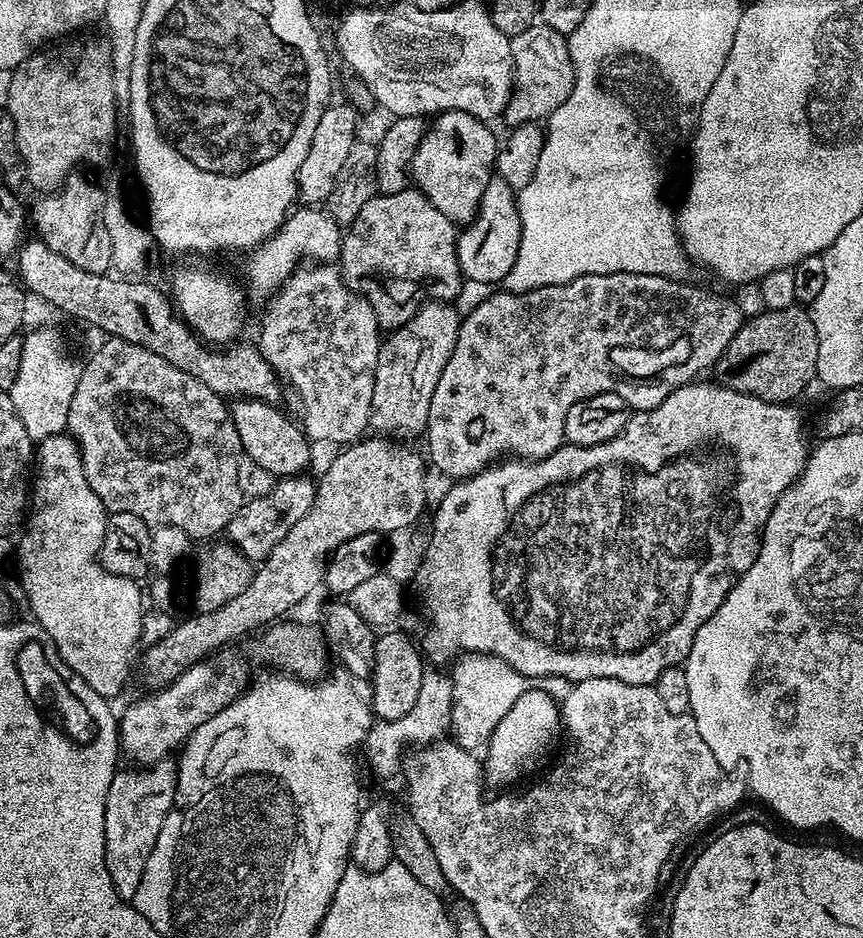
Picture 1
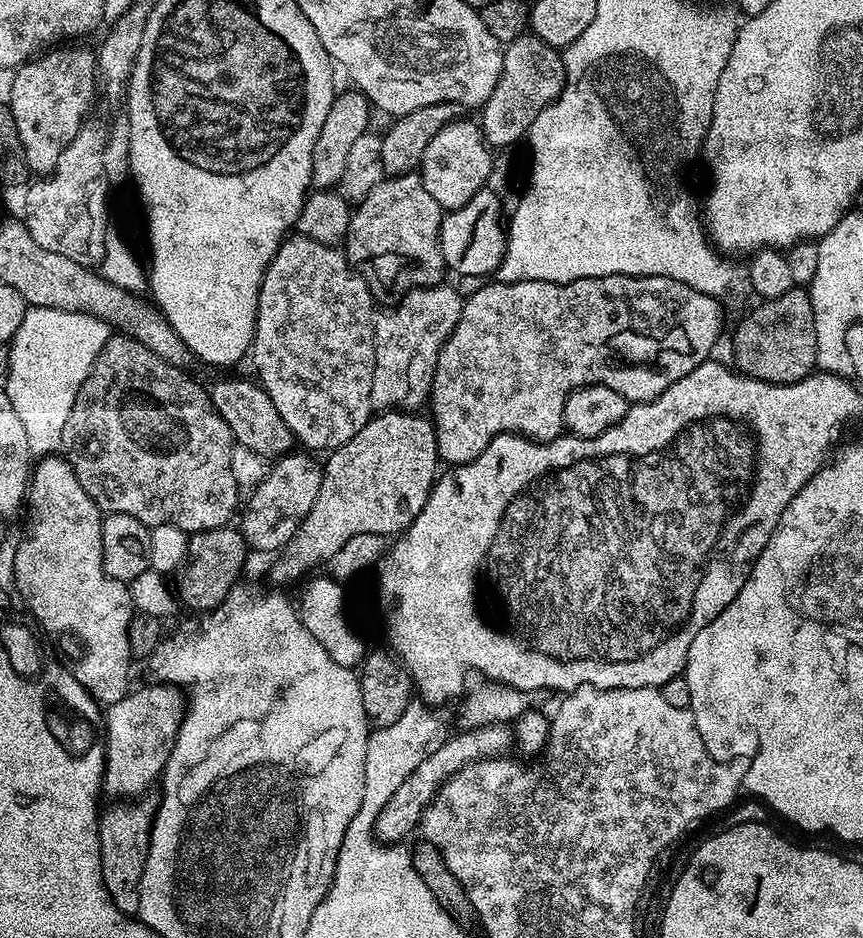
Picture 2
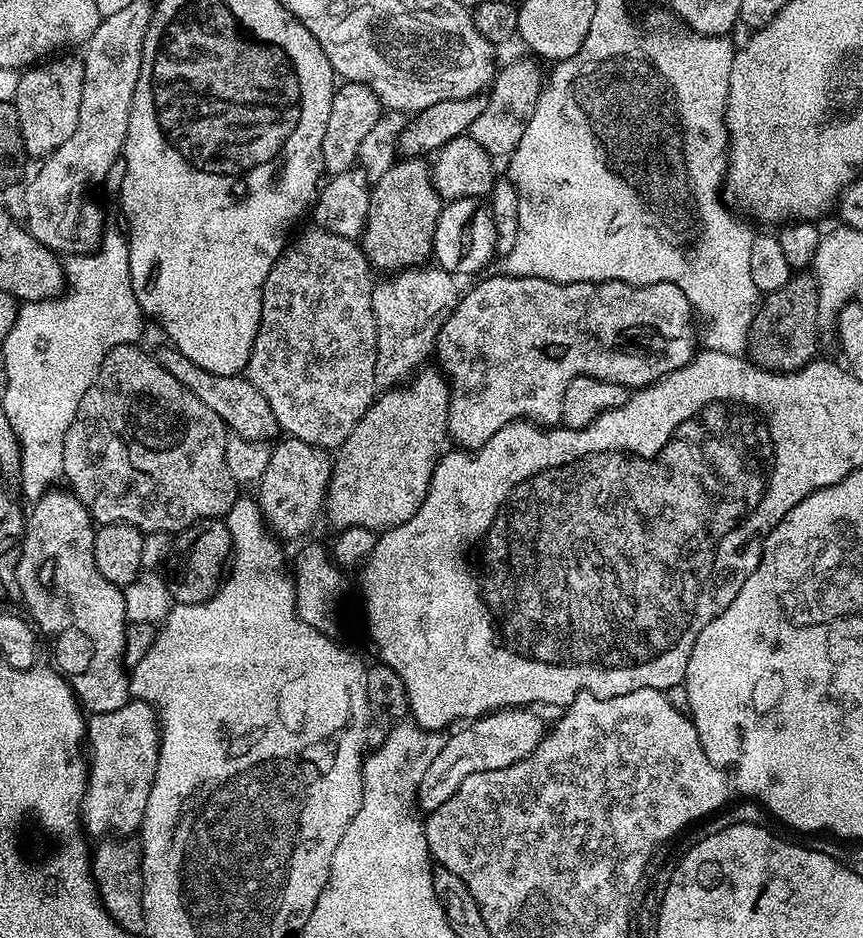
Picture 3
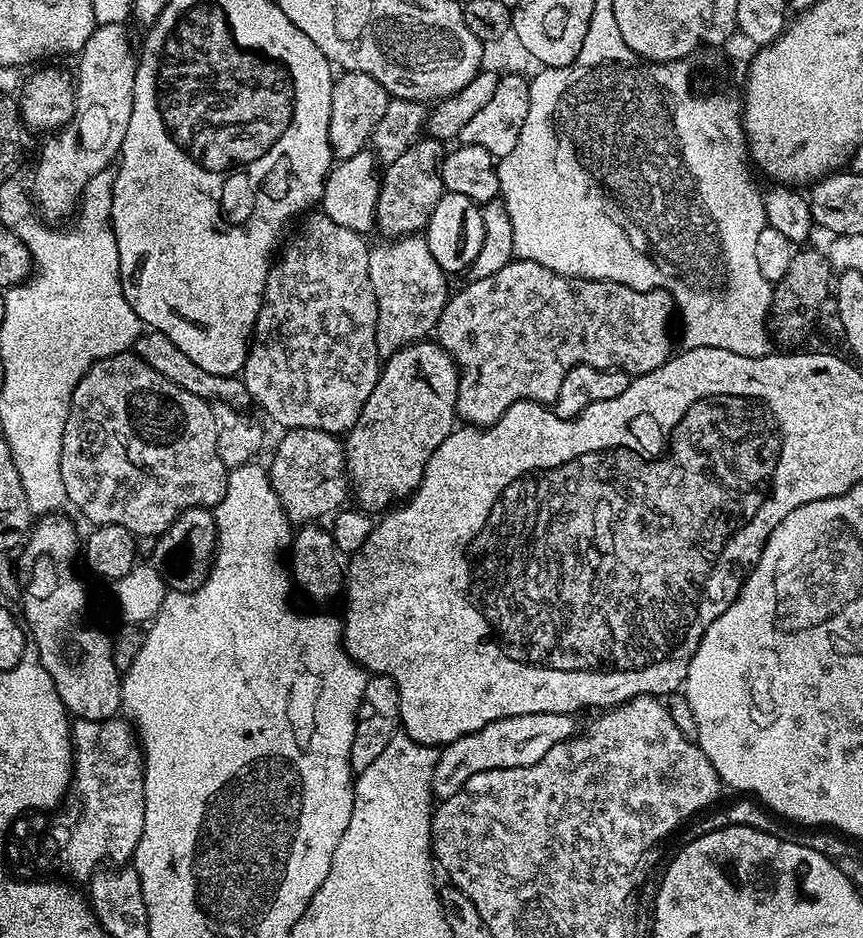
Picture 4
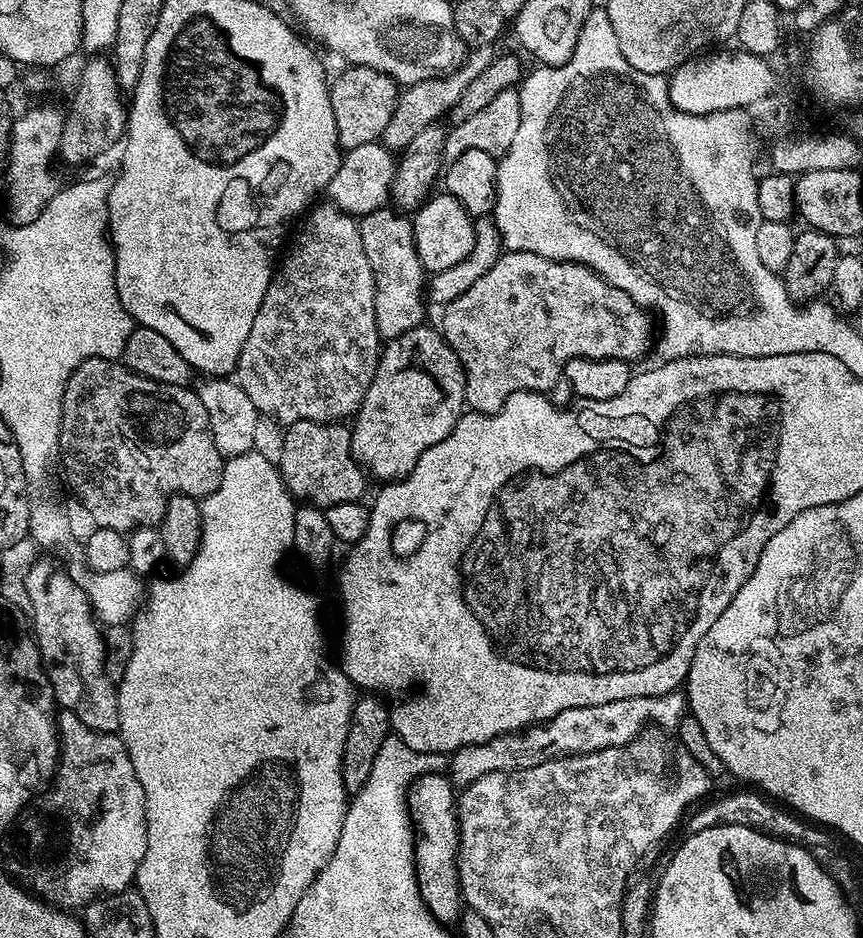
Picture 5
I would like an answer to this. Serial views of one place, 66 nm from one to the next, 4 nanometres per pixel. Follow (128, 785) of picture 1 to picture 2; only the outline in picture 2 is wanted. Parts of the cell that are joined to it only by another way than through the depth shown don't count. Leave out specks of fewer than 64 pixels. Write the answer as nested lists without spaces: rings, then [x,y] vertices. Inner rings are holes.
[[[140,798],[133,808],[108,808],[100,812],[100,869],[102,882],[118,910],[130,917],[138,913],[138,894],[142,886],[142,870],[150,850],[152,820],[158,807],[155,799]]]

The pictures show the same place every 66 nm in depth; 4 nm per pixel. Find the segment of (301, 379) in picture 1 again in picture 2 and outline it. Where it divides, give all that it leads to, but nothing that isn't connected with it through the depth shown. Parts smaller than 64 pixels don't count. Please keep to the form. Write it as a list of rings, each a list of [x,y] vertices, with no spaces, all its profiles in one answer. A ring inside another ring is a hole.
[[[292,234],[285,239],[280,245],[280,249],[276,251],[276,256],[270,262],[270,266],[264,275],[264,281],[260,287],[258,294],[258,314],[256,315],[256,333],[252,339],[252,347],[250,349],[250,361],[256,367],[255,379],[259,385],[264,388],[266,394],[270,396],[274,402],[275,409],[282,414],[282,419],[286,422],[297,441],[300,440],[305,449],[313,450],[317,448],[321,454],[327,453],[334,448],[340,448],[346,442],[350,442],[350,438],[354,438],[354,434],[358,434],[358,430],[362,430],[362,426],[366,426],[366,422],[372,419],[374,409],[371,404],[371,383],[374,377],[375,364],[375,322],[374,317],[374,297],[368,288],[368,283],[363,280],[359,272],[353,268],[343,247],[334,244],[323,244],[317,240],[312,240],[308,236]]]

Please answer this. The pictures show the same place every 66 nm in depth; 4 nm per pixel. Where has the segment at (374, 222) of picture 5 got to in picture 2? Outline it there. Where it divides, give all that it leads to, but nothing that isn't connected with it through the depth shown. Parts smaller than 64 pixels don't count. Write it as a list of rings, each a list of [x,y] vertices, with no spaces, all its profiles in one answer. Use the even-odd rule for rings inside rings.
[[[446,285],[413,288],[399,297],[396,306],[375,313],[375,364],[371,383],[373,409],[411,411],[427,403],[441,346],[453,332],[463,308],[461,296]]]

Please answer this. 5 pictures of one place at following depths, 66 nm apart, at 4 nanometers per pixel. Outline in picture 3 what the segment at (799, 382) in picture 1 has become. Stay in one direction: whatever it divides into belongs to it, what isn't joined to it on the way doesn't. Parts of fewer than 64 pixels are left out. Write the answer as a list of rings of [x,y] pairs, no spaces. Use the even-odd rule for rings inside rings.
[[[794,274],[778,290],[759,301],[756,317],[748,331],[748,351],[753,364],[769,372],[796,372],[817,359],[816,339],[820,336],[820,288],[812,274]]]

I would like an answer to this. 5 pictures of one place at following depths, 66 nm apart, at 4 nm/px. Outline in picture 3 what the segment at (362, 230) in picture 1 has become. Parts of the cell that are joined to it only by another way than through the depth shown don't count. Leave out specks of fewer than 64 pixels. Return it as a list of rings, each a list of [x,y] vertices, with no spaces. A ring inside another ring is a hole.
[[[400,158],[372,185],[362,237],[364,256],[373,269],[391,274],[423,265],[432,256],[434,230],[442,201],[432,185],[432,169],[424,158]]]

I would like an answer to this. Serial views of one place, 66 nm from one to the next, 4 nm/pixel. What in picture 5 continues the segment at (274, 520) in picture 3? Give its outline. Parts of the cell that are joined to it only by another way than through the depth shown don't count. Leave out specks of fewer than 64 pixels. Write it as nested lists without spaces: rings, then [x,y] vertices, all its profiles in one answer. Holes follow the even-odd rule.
[[[294,422],[283,429],[278,471],[284,485],[297,501],[317,508],[329,508],[338,502],[363,501],[370,483],[352,452],[352,433],[343,423]]]

